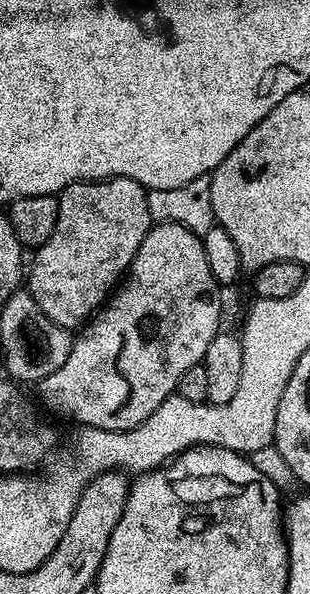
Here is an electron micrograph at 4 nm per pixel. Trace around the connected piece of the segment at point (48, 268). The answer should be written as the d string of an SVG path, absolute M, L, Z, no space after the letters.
M104 178L101 182L73 182L63 188L61 194L57 195L57 199L56 232L52 232L48 244L37 247L35 254L38 255L35 256L31 266L29 263L28 289L36 304L40 304L40 308L51 320L61 326L75 328L74 326L81 327L87 320L93 319L99 307L111 297L112 291L133 264L140 244L150 231L152 219L146 187L131 178Z

